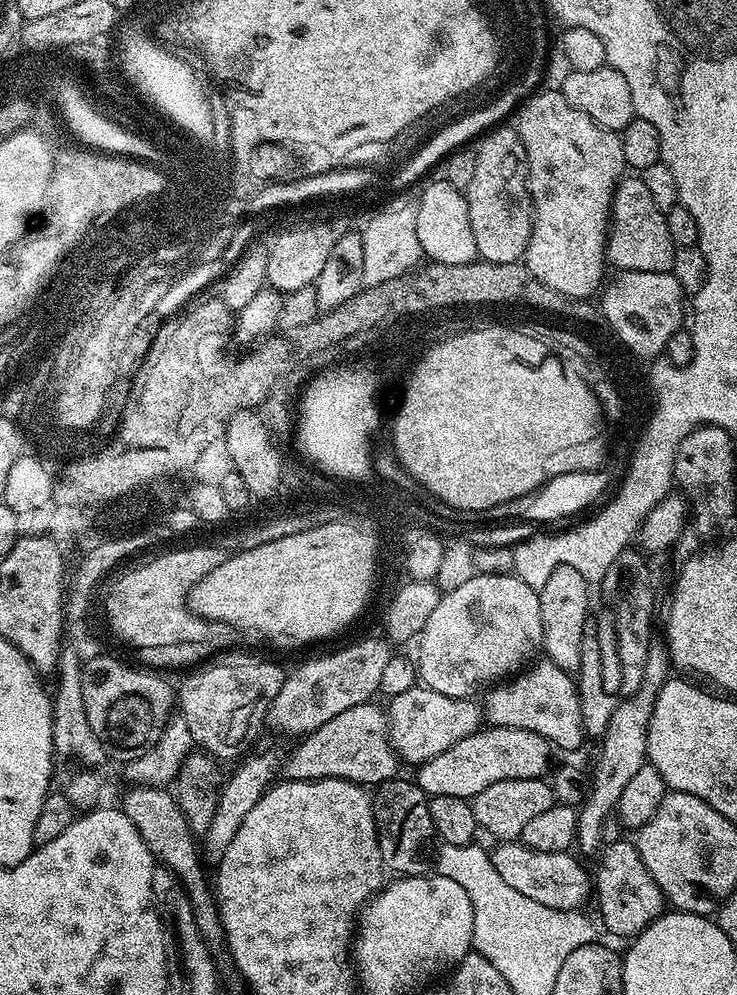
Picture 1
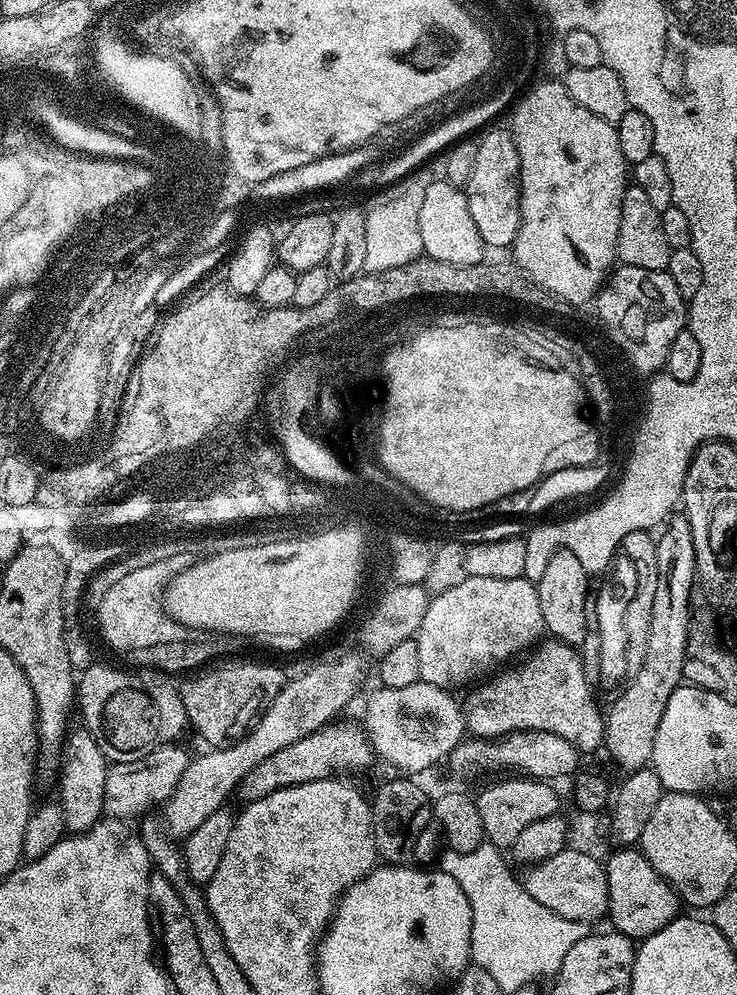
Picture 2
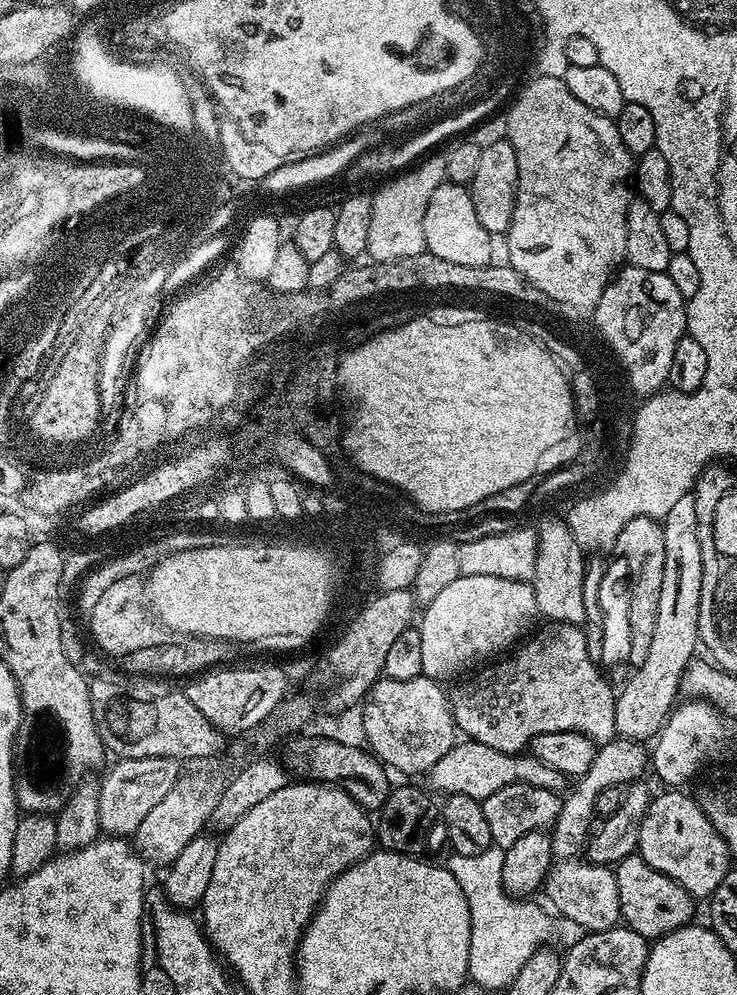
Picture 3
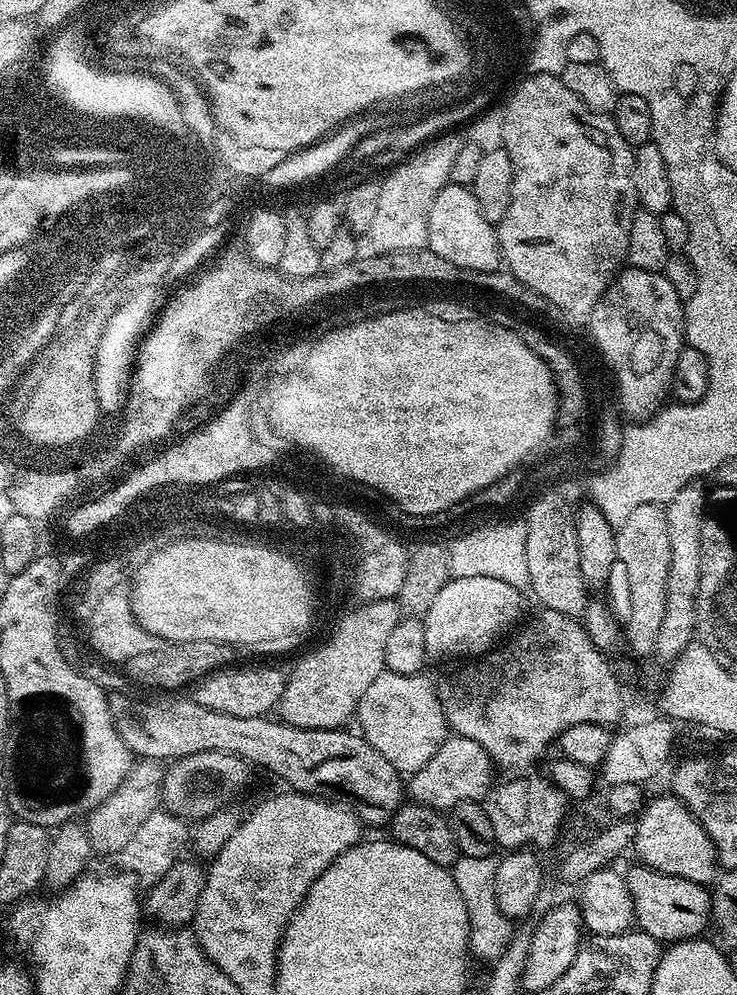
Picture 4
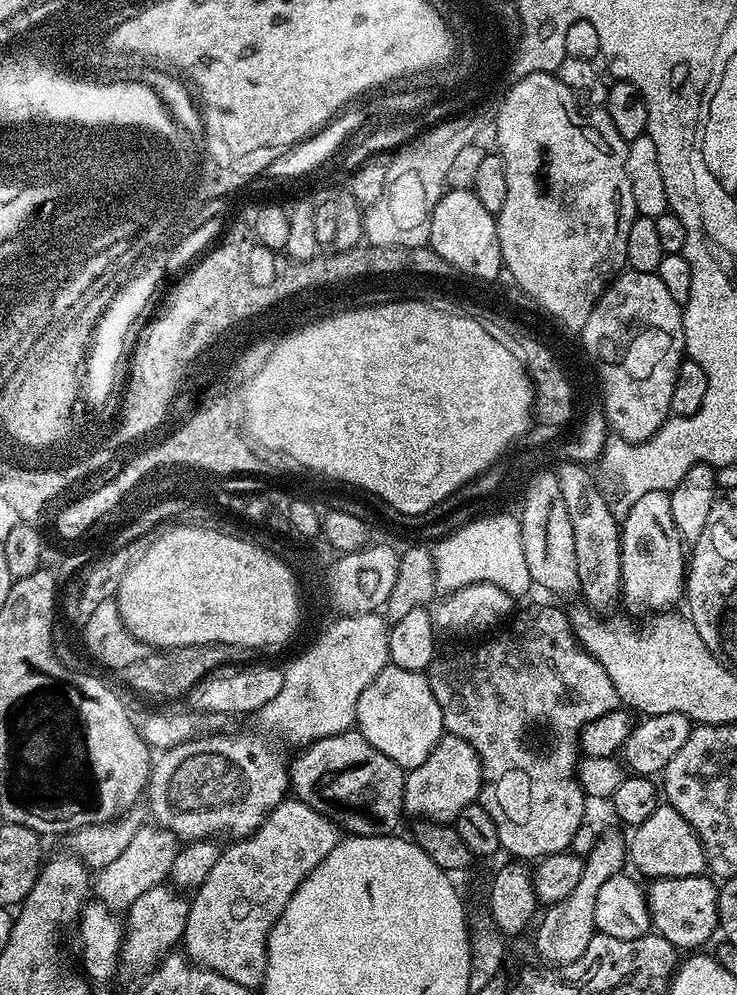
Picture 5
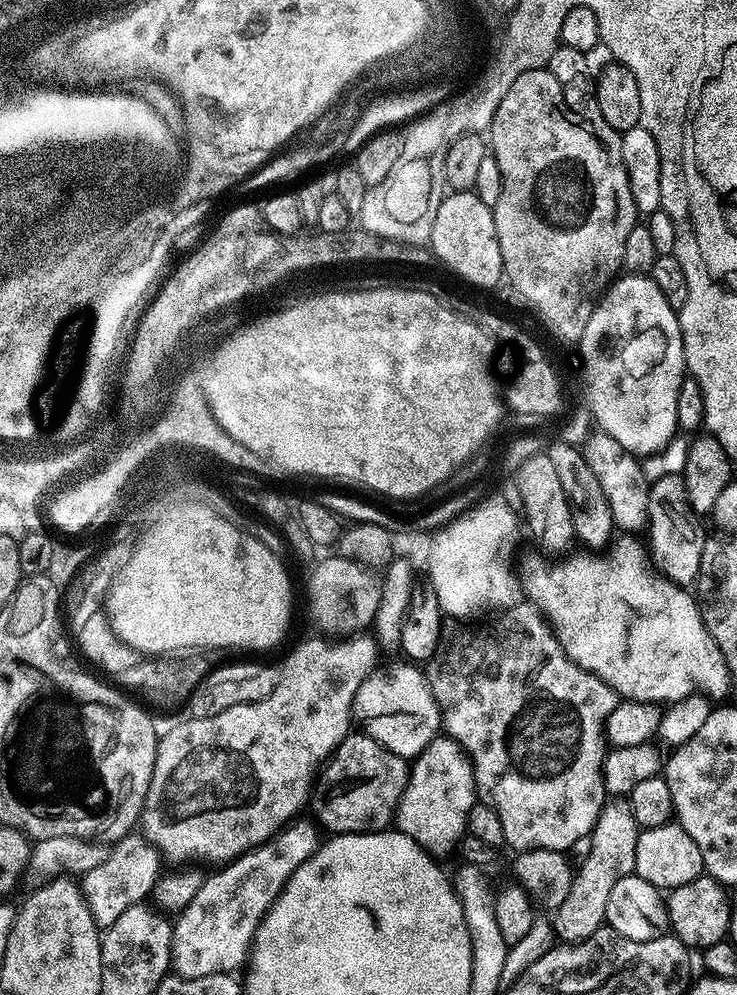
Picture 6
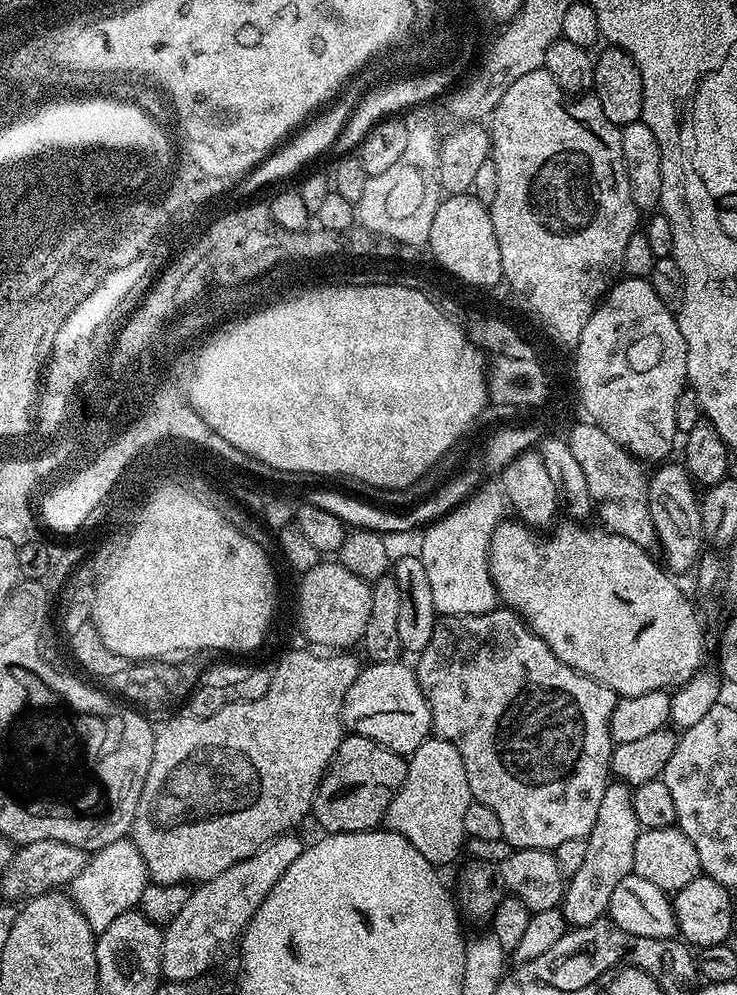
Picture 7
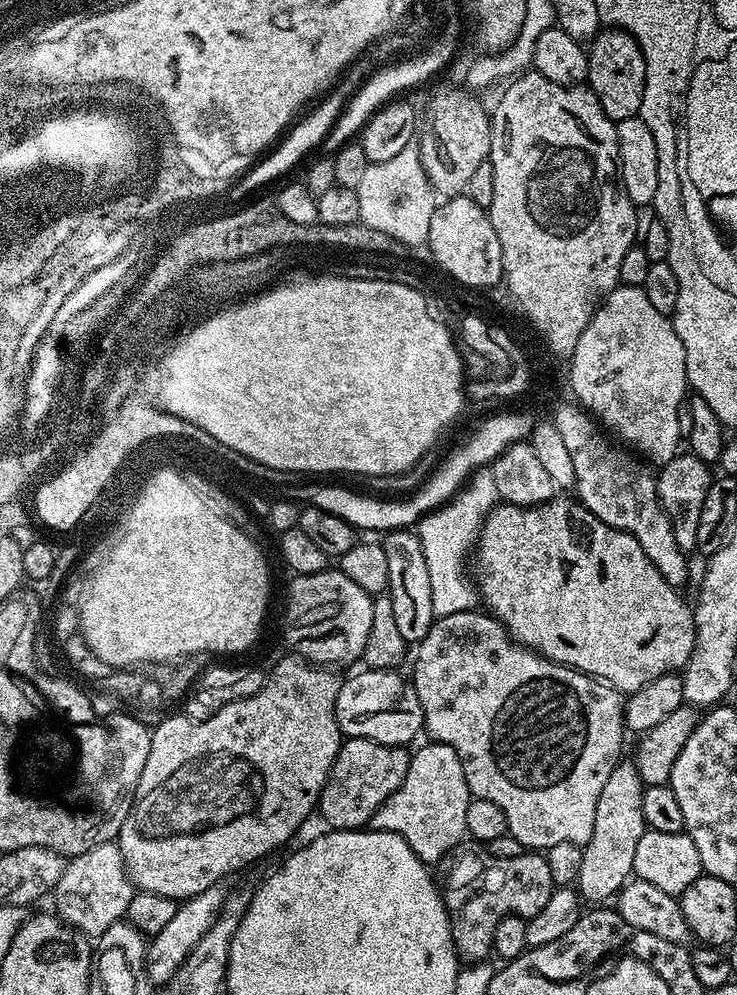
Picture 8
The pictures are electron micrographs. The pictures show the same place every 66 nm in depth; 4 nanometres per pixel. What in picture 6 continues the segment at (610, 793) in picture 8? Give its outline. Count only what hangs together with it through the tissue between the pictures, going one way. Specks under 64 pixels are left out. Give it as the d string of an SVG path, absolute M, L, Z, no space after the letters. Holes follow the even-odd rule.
M608 802L600 809L596 824L592 828L590 854L586 854L586 858L579 861L572 878L570 894L566 894L562 906L558 906L550 916L557 941L586 940L606 924L606 901L610 898L610 890L614 890L614 882L618 882L618 878L633 875L636 871L636 847L641 831L634 822L627 803Z

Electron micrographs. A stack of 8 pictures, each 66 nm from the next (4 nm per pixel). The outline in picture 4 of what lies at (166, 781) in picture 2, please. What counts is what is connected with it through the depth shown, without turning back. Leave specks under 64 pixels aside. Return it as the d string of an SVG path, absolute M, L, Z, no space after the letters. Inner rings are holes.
M141 759L139 762L133 763L122 786L118 786L118 790L114 790L114 794L110 794L110 798L106 798L106 802L102 802L102 806L98 806L94 811L88 813L86 817L88 837L97 853L118 854L121 852L126 846L126 842L130 842L130 838L134 838L134 834L138 834L142 822L146 822L146 818L150 818L150 814L158 811L164 794L165 771L165 765L155 760Z

